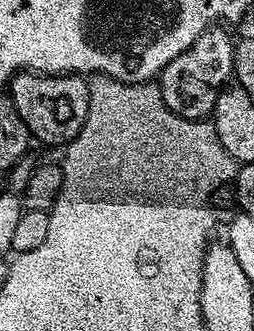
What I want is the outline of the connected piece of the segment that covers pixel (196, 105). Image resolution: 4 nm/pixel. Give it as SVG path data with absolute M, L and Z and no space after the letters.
M211 27L204 30L200 39L188 47L168 67L164 67L160 74L160 88L162 98L168 108L176 115L189 121L201 121L209 118L216 107L216 99L220 91L231 80L234 72L235 38L230 38L226 27Z

